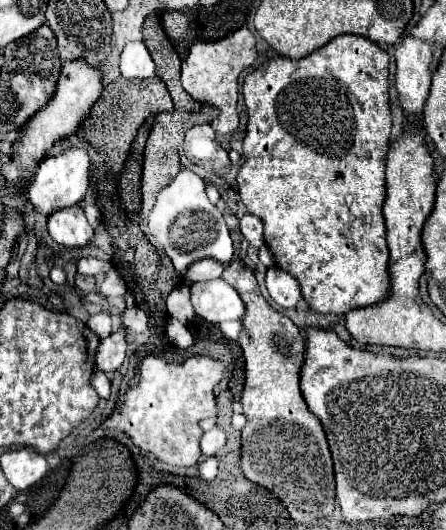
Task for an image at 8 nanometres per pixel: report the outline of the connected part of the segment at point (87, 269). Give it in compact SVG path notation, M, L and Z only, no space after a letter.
M80 258L78 260L78 272L80 274L98 276L98 274L106 274L108 270L110 270L108 260L100 260L100 258Z

